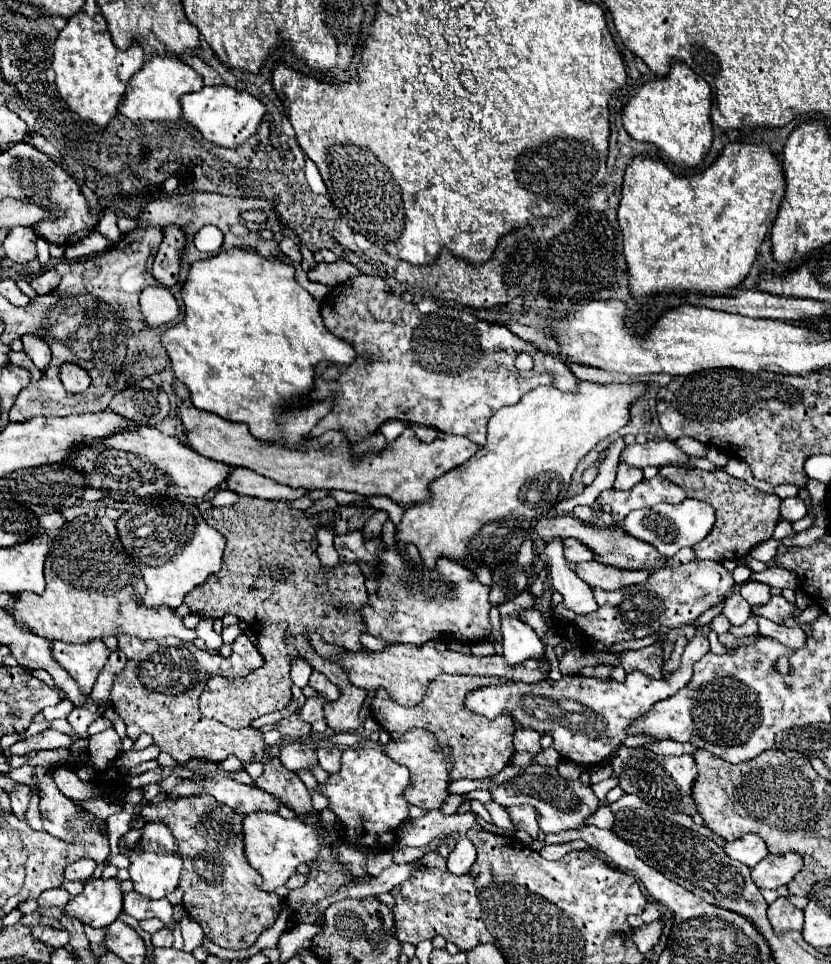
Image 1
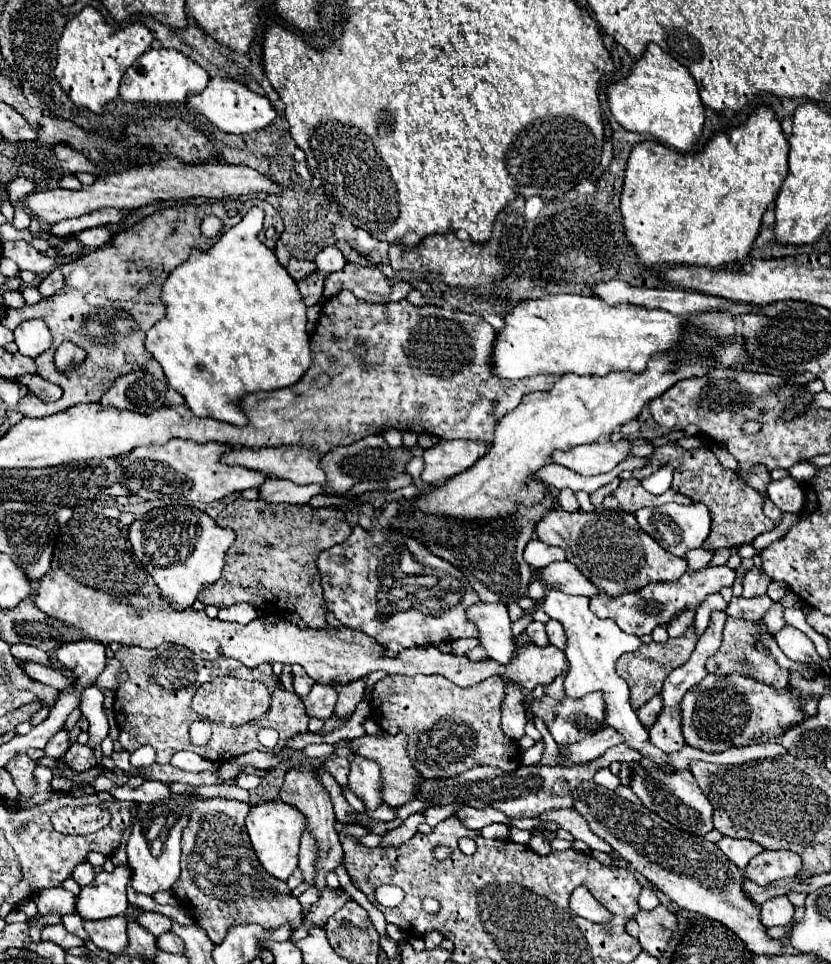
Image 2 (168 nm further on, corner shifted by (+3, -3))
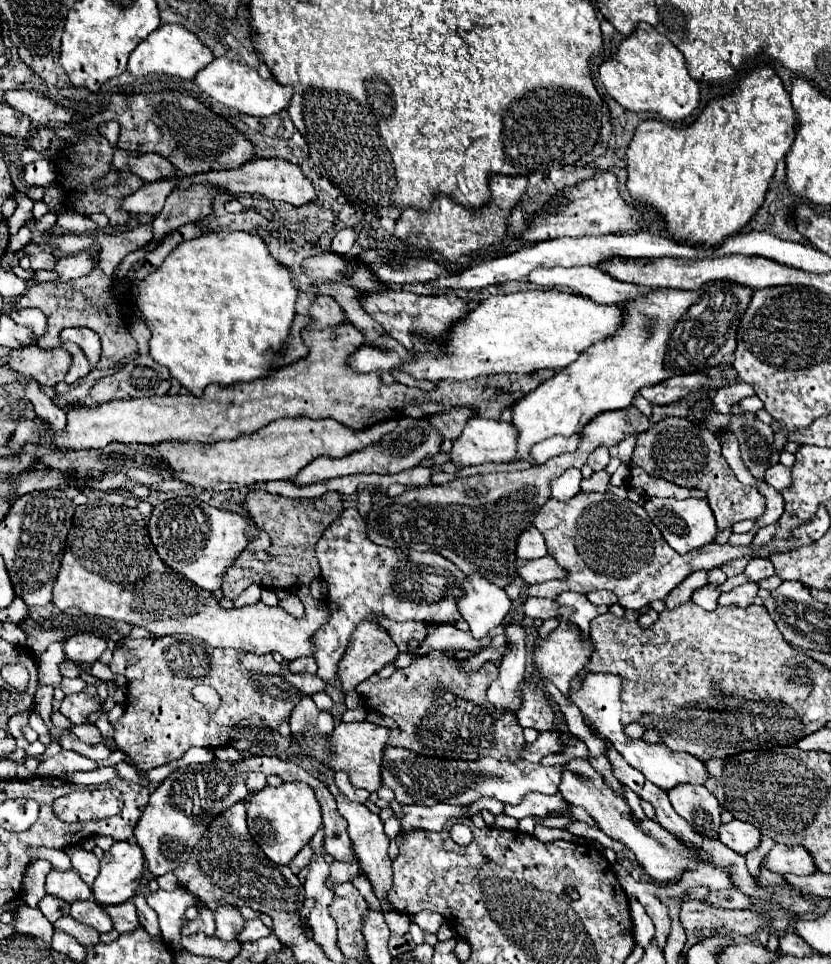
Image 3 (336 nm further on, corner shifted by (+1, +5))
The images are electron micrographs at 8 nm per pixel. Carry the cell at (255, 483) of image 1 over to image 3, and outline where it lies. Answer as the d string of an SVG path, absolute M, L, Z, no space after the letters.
M402 418L400 424L396 426L394 432L384 434L382 440L356 450L352 454L348 454L346 458L326 458L326 456L318 456L316 460L312 460L306 468L302 468L296 478L292 480L296 486L308 486L308 484L316 484L316 482L326 482L338 476L352 476L352 474L396 474L408 468L418 466L426 456L434 456L440 452L440 436L438 432L432 428L428 418L422 420L412 420L412 418Z

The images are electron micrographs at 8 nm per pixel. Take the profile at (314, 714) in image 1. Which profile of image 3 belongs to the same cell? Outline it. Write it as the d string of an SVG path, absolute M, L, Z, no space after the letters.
M346 508L338 520L334 520L324 536L320 538L316 546L316 558L320 562L322 570L322 580L328 582L328 598L326 604L332 612L332 618L328 620L326 626L322 626L314 642L318 646L316 650L316 664L318 664L318 678L322 678L328 686L334 686L336 682L336 670L338 662L348 646L348 640L354 632L354 628L364 622L376 622L378 616L384 616L394 622L424 622L424 624L454 624L460 620L458 614L458 598L462 598L462 582L464 574L454 566L454 562L442 558L440 554L434 552L402 552L402 550L392 550L386 546L378 546L366 538L366 520L358 514L356 508Z

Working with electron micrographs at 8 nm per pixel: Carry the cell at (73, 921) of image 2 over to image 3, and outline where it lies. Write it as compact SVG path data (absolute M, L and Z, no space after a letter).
M46 894L42 900L40 900L40 912L50 920L50 922L56 922L58 918L62 916L68 916L70 914L70 904L68 902L62 902L60 898L54 898L50 894Z

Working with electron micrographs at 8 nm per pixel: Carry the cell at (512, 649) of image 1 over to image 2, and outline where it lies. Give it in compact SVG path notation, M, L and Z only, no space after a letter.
M476 602L466 610L466 618L476 624L480 632L478 640L486 650L486 656L500 664L510 662L518 644L512 638L506 606L502 602Z

